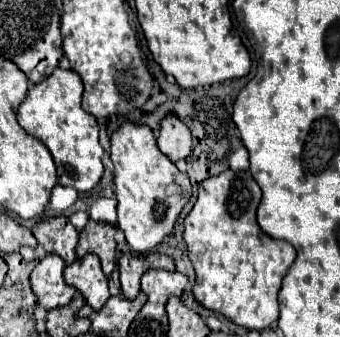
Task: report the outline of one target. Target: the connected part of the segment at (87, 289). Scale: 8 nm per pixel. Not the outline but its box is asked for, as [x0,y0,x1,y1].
[65,254,111,310]

